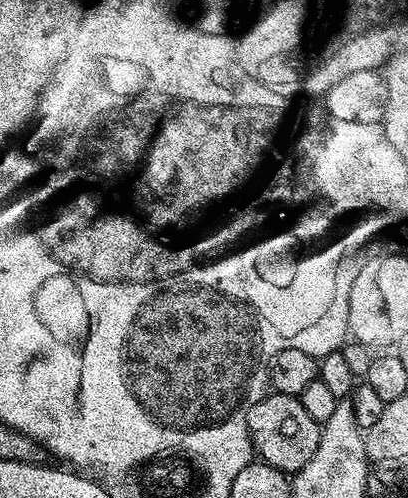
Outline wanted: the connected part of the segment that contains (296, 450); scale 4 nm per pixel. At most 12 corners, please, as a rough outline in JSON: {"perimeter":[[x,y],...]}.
{"perimeter":[[268,394],[247,424],[260,460],[300,471],[322,424],[298,396]]}

